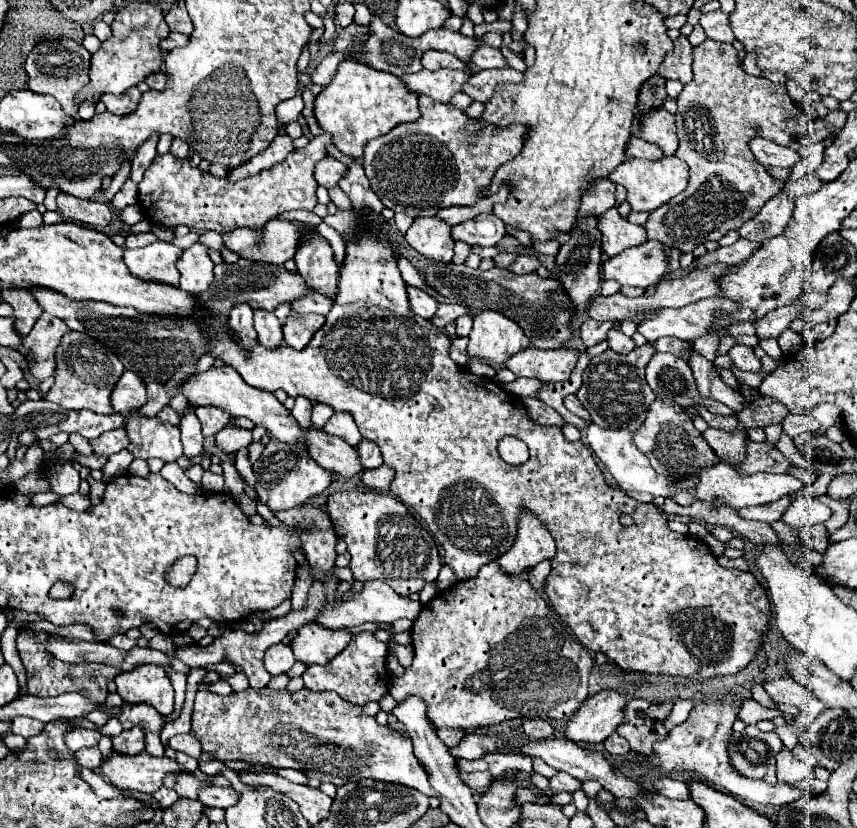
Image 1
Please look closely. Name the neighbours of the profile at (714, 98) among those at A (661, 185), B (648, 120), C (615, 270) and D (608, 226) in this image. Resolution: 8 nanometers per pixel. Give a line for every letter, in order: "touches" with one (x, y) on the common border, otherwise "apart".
A: touches (680, 191)
B: touches (676, 134)
C: touches (658, 242)
D: touches (645, 232)

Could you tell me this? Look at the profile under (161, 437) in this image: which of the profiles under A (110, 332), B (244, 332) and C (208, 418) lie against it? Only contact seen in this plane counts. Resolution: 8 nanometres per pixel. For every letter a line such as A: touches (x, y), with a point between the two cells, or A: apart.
A: touches (145, 416)
B: apart
C: apart

